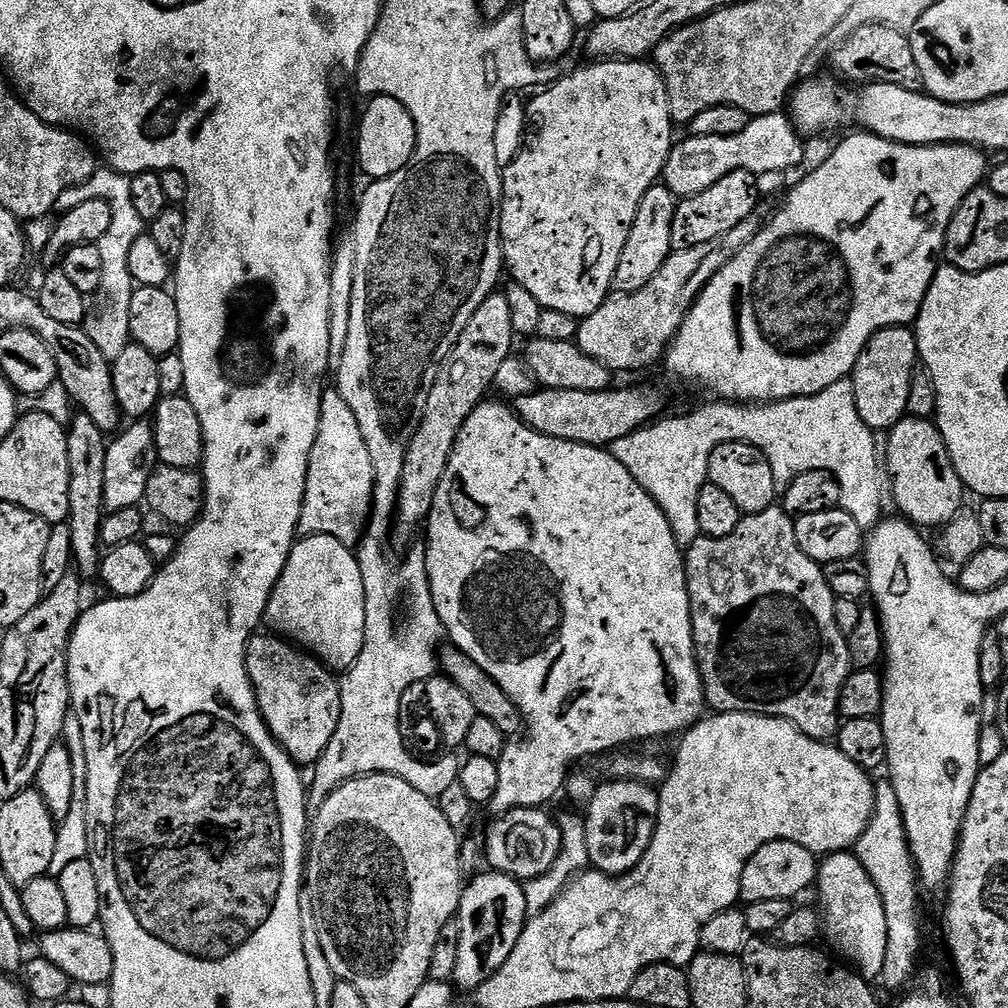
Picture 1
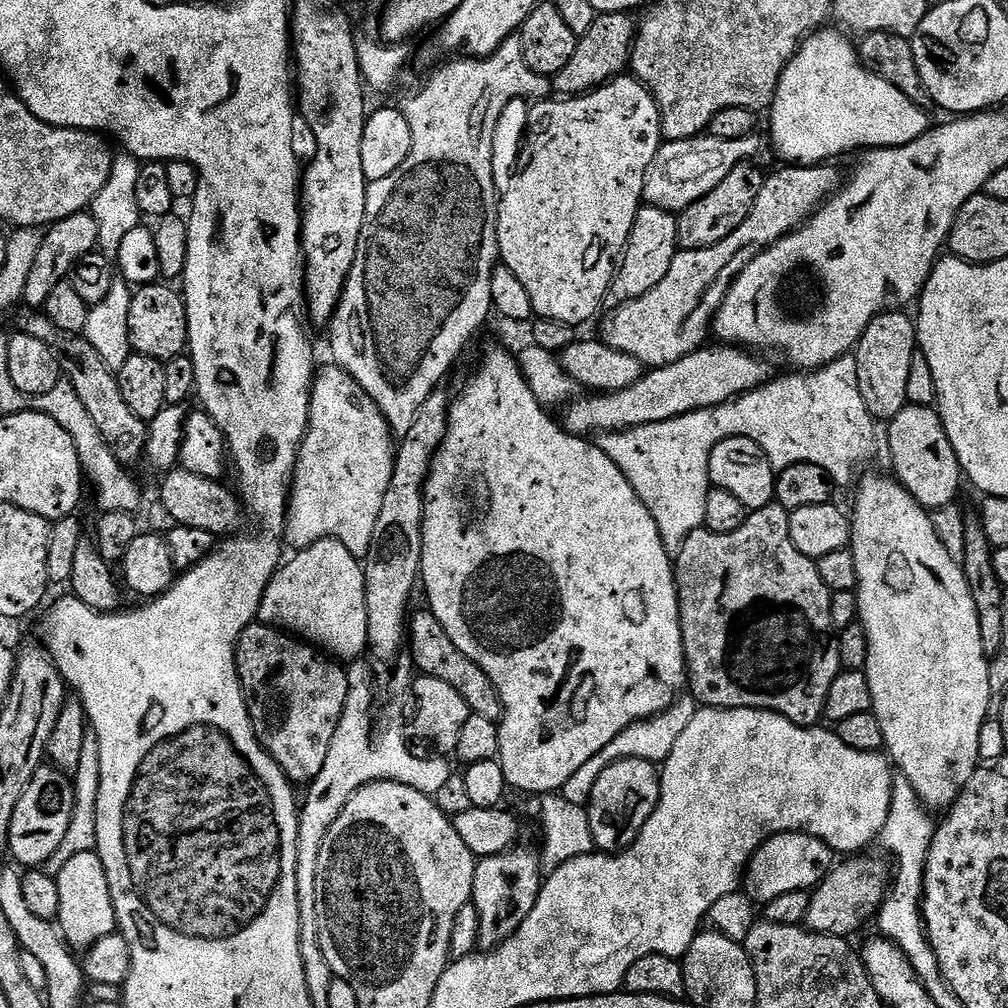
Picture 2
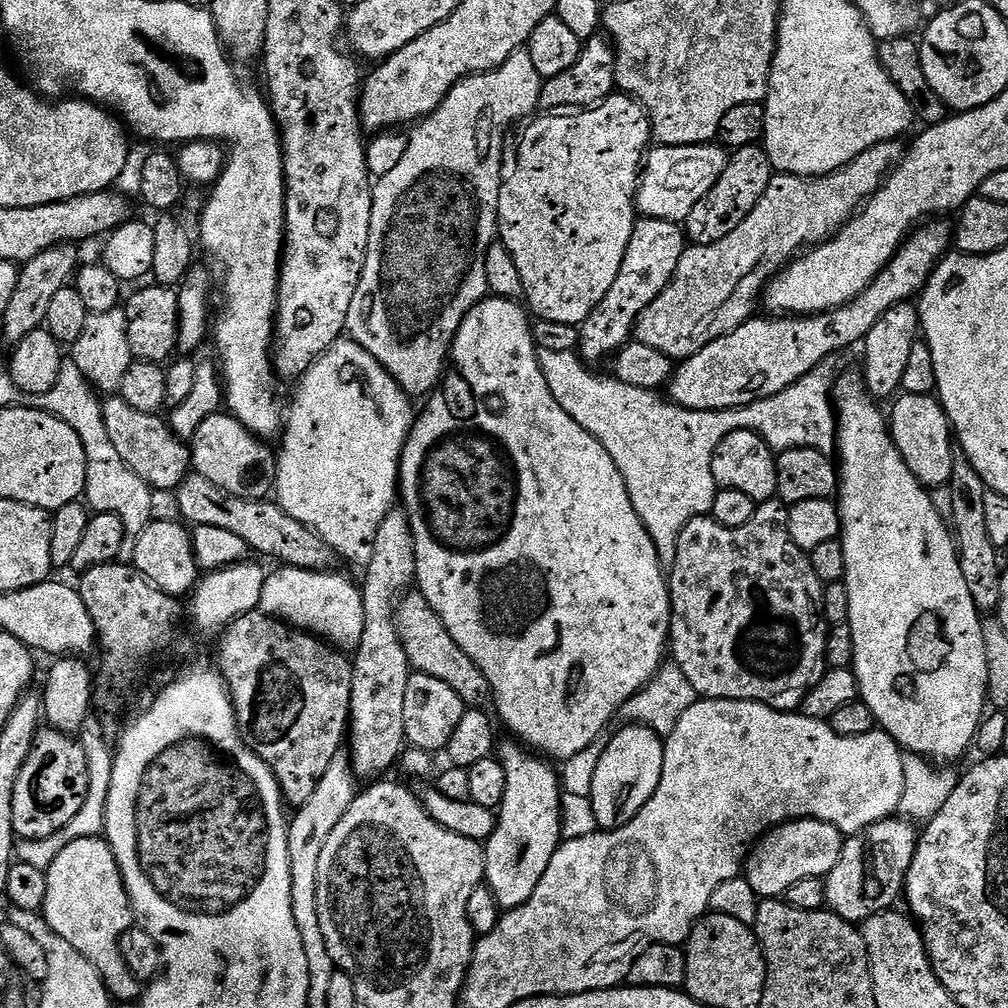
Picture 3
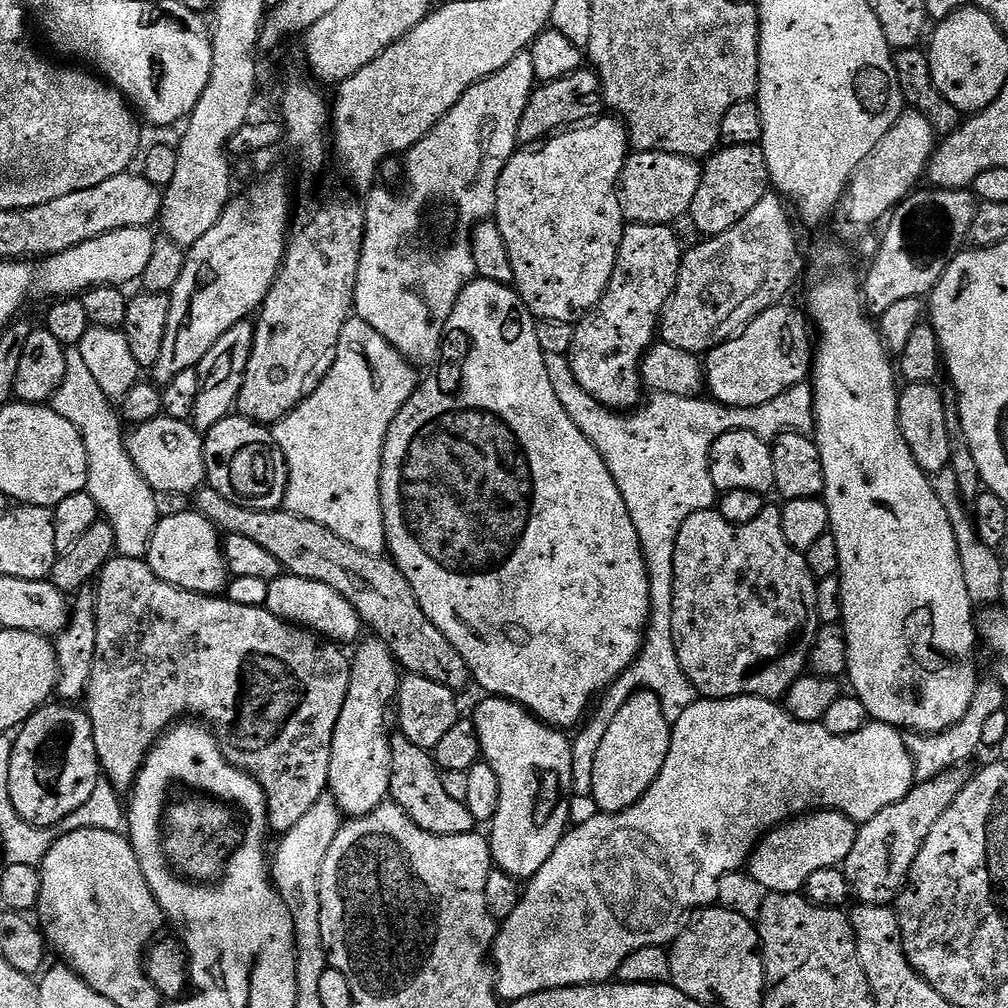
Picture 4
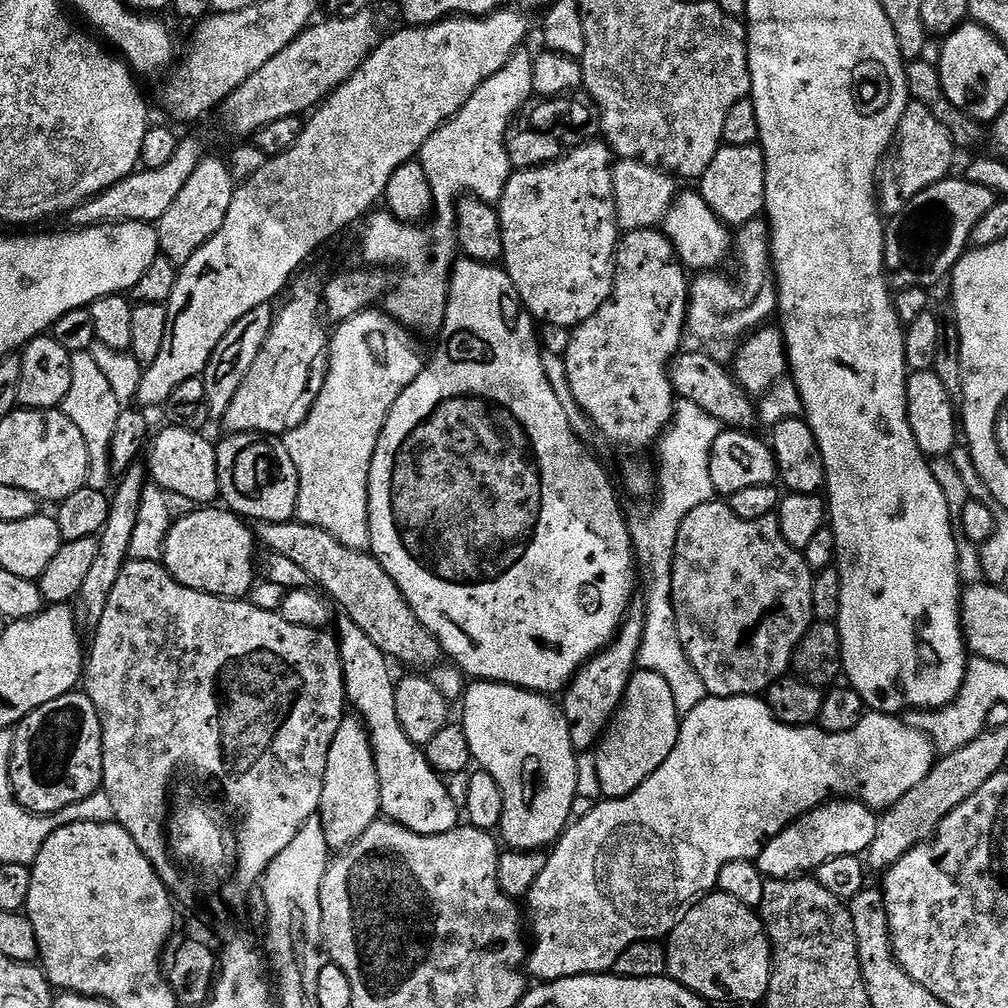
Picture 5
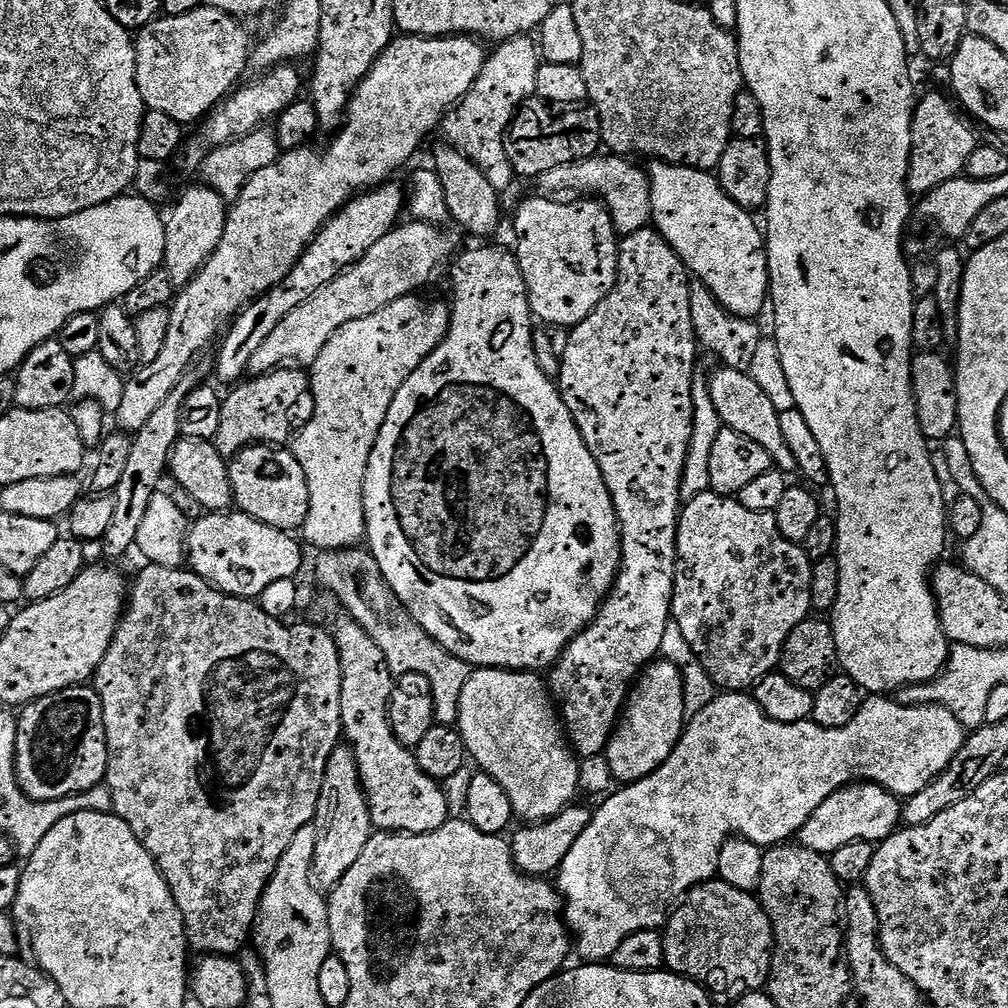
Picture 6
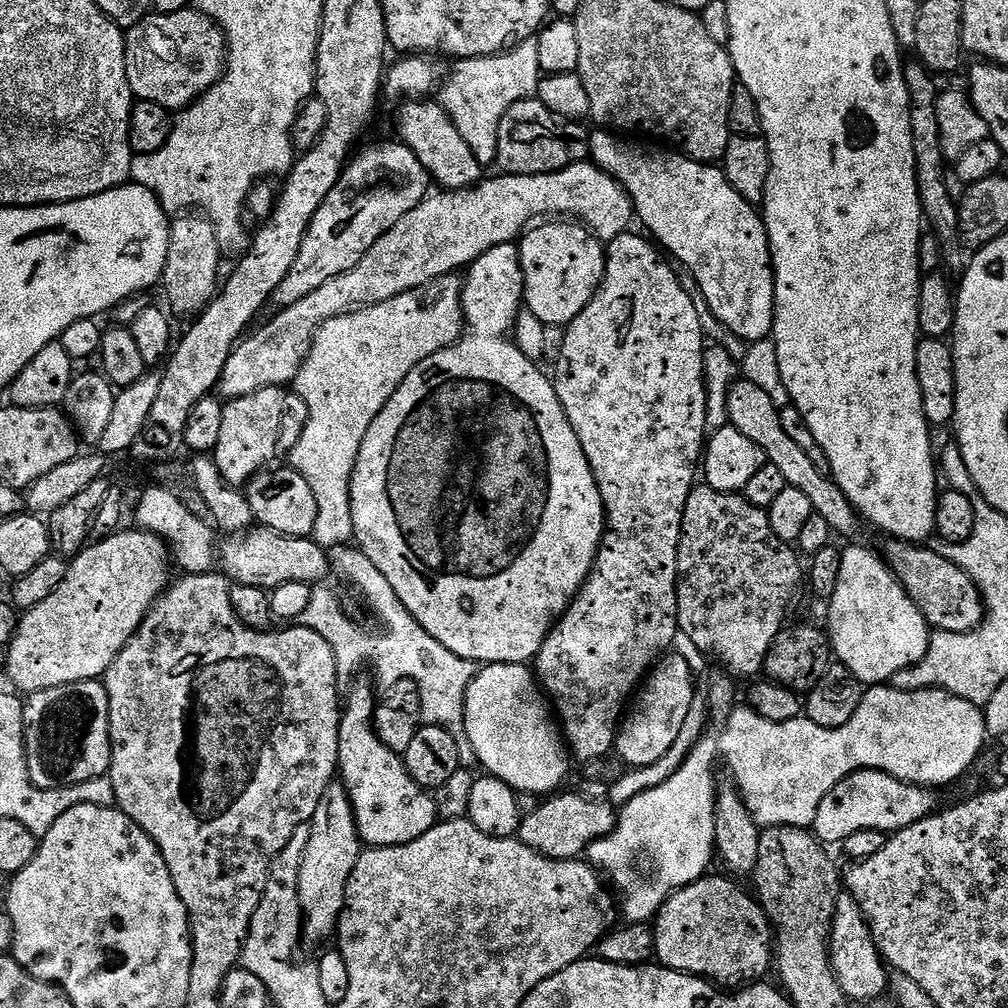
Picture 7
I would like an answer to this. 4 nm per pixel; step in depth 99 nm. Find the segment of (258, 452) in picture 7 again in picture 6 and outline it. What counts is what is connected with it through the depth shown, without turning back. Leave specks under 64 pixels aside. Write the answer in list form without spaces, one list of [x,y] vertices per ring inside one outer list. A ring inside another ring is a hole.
[[[285,366],[265,376],[252,376],[237,383],[232,392],[223,397],[222,418],[218,422],[215,446],[225,458],[236,456],[251,444],[284,446],[293,435],[292,407],[310,392],[310,380],[301,369]]]

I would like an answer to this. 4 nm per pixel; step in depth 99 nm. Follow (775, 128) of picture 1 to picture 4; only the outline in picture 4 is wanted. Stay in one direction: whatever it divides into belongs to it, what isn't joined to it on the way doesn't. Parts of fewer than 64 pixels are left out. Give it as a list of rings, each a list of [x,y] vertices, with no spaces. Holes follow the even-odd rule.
[[[633,151],[624,161],[624,174],[620,177],[620,209],[624,212],[625,221],[633,224],[667,224],[679,216],[688,216],[690,206],[694,202],[694,194],[698,194],[700,174],[702,168],[695,159],[678,154],[666,154],[665,152],[638,152]]]

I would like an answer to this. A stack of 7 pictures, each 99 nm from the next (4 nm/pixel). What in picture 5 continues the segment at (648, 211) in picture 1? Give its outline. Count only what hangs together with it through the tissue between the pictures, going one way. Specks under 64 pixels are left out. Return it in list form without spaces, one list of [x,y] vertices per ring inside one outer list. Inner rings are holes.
[[[643,228],[629,232],[616,249],[616,285],[600,309],[571,329],[570,346],[563,354],[566,378],[578,406],[592,419],[595,431],[628,448],[655,445],[672,423],[678,397],[672,387],[670,365],[681,351],[688,322],[690,276],[663,231]]]

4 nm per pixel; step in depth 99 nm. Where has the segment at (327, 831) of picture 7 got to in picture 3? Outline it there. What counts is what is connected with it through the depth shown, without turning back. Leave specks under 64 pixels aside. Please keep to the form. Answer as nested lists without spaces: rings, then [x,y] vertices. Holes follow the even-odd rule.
[[[393,510],[386,514],[382,526],[378,526],[378,534],[372,539],[372,545],[374,554],[370,554],[365,571],[368,573],[364,576],[360,593],[362,642],[358,642],[352,660],[352,693],[346,729],[346,748],[349,748],[352,770],[361,781],[383,777],[380,775],[396,759],[401,759],[400,751],[406,748],[402,702],[406,700],[410,665],[398,638],[396,606],[413,587],[416,555],[412,546],[412,531],[403,511]]]

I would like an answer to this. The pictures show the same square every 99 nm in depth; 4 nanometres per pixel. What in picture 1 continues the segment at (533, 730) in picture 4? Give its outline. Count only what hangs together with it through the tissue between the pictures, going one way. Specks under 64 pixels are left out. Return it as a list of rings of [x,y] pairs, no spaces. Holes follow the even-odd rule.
[[[484,870],[484,873],[476,877],[473,882],[471,879],[464,891],[460,893],[458,919],[462,926],[462,939],[458,944],[458,966],[454,984],[457,989],[475,990],[481,988],[498,970],[502,970],[506,958],[510,958],[510,950],[514,950],[514,946],[518,946],[518,938],[522,934],[524,925],[530,919],[524,884],[502,872]]]

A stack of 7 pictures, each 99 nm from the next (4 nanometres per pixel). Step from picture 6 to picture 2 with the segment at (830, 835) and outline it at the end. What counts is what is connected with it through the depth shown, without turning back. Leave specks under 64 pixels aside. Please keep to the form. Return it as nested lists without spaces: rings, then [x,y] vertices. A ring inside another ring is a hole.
[[[780,832],[777,836],[772,836],[769,840],[764,841],[760,849],[748,861],[742,877],[742,888],[753,901],[765,905],[782,894],[808,892],[815,889],[816,885],[832,871],[833,867],[834,853],[831,848],[826,846],[826,842],[805,832]]]

